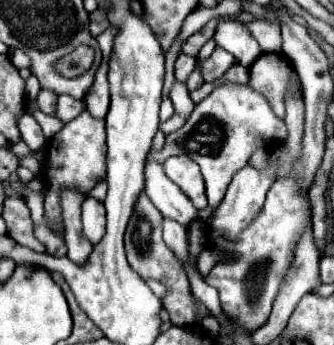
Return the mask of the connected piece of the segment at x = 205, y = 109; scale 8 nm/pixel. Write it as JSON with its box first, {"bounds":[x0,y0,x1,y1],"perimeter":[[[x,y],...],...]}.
{"bounds":[149,85,287,207],"perimeter":[[[223,85],[217,87],[209,97],[205,97],[201,103],[195,105],[191,117],[187,119],[187,123],[175,131],[165,135],[165,145],[163,149],[149,149],[149,157],[157,163],[165,163],[169,157],[173,155],[189,155],[193,157],[193,161],[201,161],[201,173],[205,179],[205,187],[207,187],[207,199],[209,199],[209,207],[217,207],[219,201],[225,197],[227,185],[233,179],[233,175],[237,171],[241,171],[243,167],[249,165],[251,155],[259,149],[259,147],[269,147],[273,141],[283,141],[287,137],[287,129],[285,123],[273,115],[273,111],[269,109],[269,103],[265,101],[265,97],[261,97],[259,93],[255,93],[253,89],[249,89],[247,85]]]}

